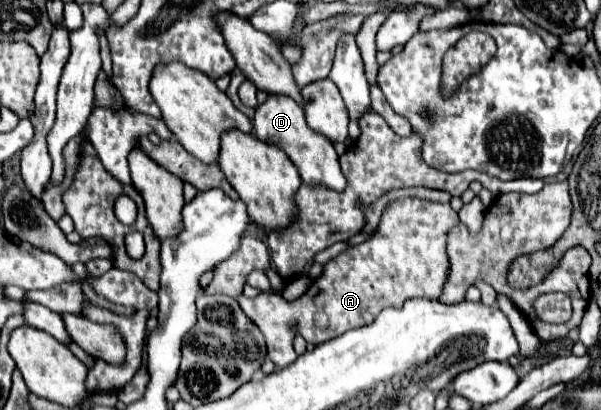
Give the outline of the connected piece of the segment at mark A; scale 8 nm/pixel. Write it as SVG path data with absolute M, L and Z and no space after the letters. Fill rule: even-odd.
M423 199L395 201L383 213L381 223L379 223L379 231L369 241L365 241L361 245L355 245L349 251L331 259L325 265L323 275L319 279L315 279L309 285L307 293L303 297L299 297L297 301L289 303L281 294L270 292L262 292L255 299L249 299L249 297L241 295L237 301L239 301L241 309L245 311L245 315L249 315L251 321L255 321L255 325L261 329L267 346L267 357L277 367L287 367L297 359L295 351L290 348L288 331L291 335L299 333L308 343L316 346L343 335L349 329L369 325L371 321L375 321L379 311L383 311L385 307L401 307L411 297L439 299L439 295L443 293L443 285L447 281L447 275L449 275L447 231L455 223L459 223L459 217L451 209L451 205L441 205L441 203L423 201Z

